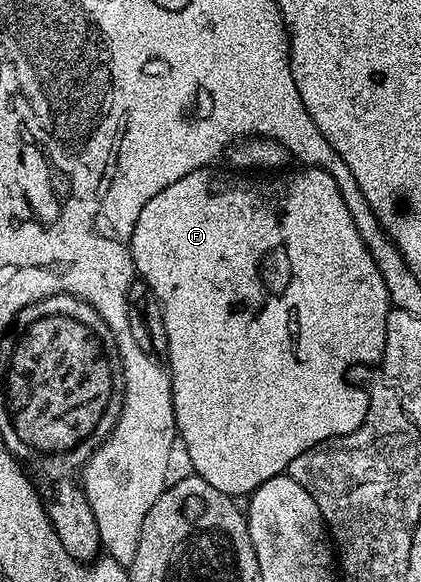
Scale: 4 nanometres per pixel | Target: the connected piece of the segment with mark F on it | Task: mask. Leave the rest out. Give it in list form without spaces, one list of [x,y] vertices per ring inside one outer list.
[[[316,166],[296,169],[300,170],[289,169],[284,172],[289,174],[264,176],[261,182],[251,182],[248,176],[235,178],[232,174],[215,174],[212,168],[194,168],[182,176],[182,180],[169,182],[158,196],[154,196],[154,200],[149,200],[134,224],[132,265],[135,273],[154,292],[166,324],[166,369],[172,380],[176,433],[190,451],[196,475],[206,480],[206,484],[214,484],[214,488],[223,494],[251,495],[253,490],[266,484],[266,480],[285,473],[288,465],[302,456],[302,452],[327,438],[346,436],[359,428],[366,420],[368,390],[347,386],[344,373],[351,366],[372,366],[375,362],[377,365],[384,356],[386,320],[390,309],[386,280],[382,280],[374,256],[370,256],[362,236],[358,236],[354,216],[350,216],[350,208],[346,208],[346,200],[342,200],[334,176]]]

